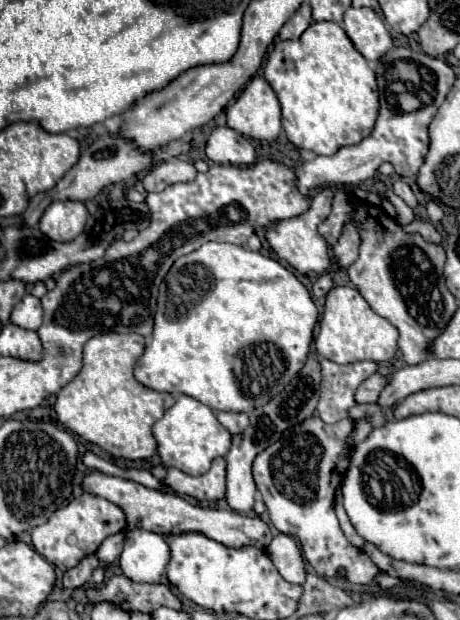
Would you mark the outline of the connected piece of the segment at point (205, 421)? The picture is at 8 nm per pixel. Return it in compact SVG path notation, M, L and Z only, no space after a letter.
M181 394L175 404L163 414L163 418L153 424L153 436L159 444L157 450L163 464L179 468L191 476L201 476L207 472L207 468L211 468L211 462L219 456L225 456L231 448L231 434L221 426L215 412L185 394Z

